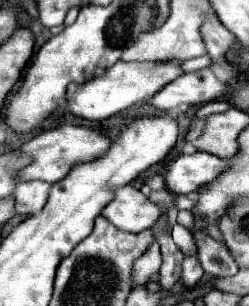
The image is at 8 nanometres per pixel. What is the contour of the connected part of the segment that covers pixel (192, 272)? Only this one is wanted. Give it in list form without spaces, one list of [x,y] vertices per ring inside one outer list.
[[[185,257],[183,261],[183,275],[181,275],[181,281],[187,285],[187,287],[193,287],[201,281],[201,277],[205,275],[201,263],[197,257]]]

